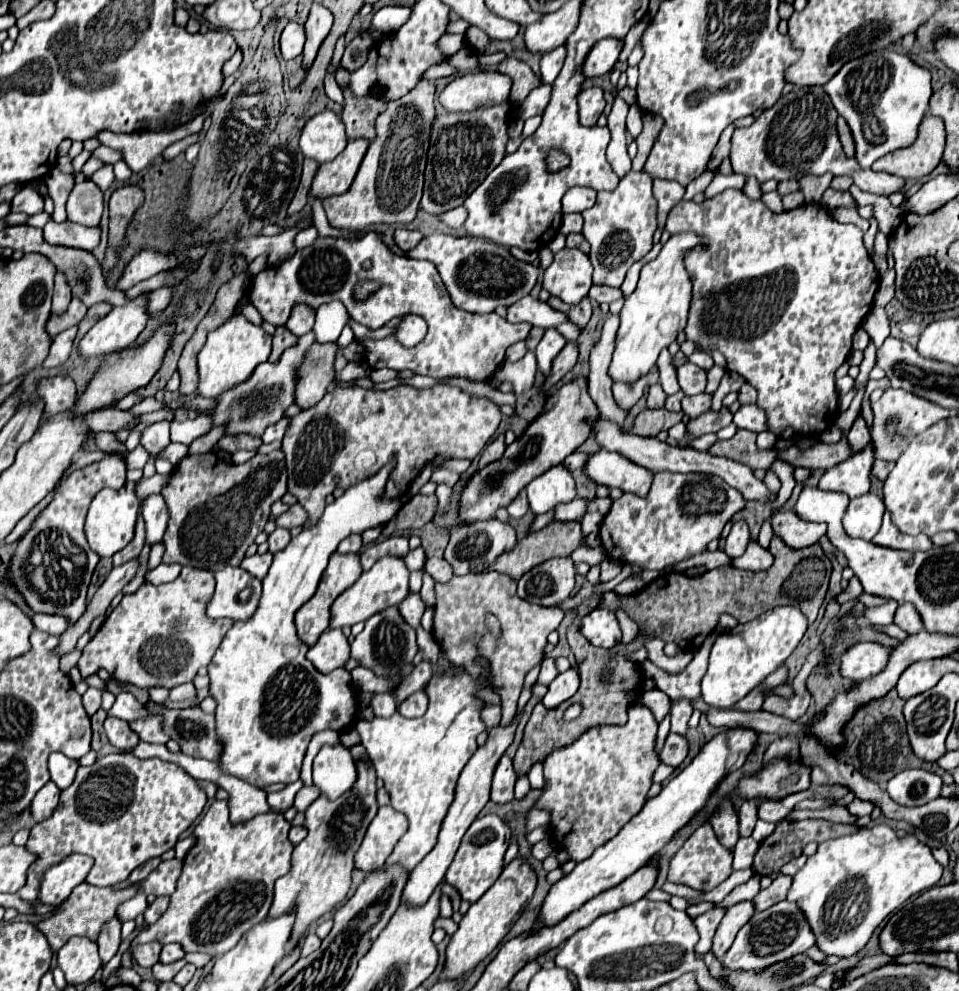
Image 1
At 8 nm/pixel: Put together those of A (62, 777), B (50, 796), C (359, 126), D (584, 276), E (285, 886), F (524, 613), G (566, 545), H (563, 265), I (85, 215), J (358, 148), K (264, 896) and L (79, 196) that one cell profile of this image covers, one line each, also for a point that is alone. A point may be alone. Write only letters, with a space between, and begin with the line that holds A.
A
B
C
D H
E
F
G
I L
J
K

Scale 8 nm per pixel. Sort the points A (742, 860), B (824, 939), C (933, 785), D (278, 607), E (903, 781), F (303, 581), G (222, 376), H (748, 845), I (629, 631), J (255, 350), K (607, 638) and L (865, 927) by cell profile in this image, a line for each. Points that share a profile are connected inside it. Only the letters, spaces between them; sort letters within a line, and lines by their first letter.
A H
B L
C E
D F
G J
I
K

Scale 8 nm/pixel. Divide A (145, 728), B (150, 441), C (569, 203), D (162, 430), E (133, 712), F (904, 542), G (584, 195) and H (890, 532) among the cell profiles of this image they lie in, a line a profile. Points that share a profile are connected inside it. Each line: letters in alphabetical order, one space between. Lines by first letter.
A
B D
C G
E
F H

